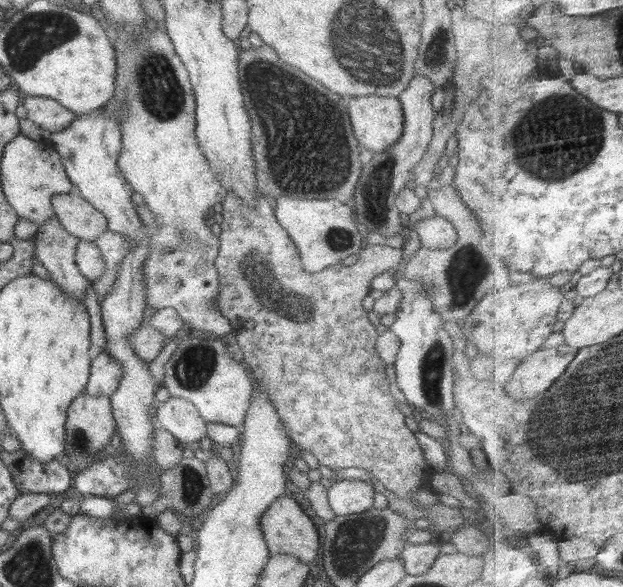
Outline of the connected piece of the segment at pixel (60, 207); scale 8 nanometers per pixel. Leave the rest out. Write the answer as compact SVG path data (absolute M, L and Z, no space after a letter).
M75 191L53 195L51 203L61 225L77 239L95 241L108 231L106 217Z

